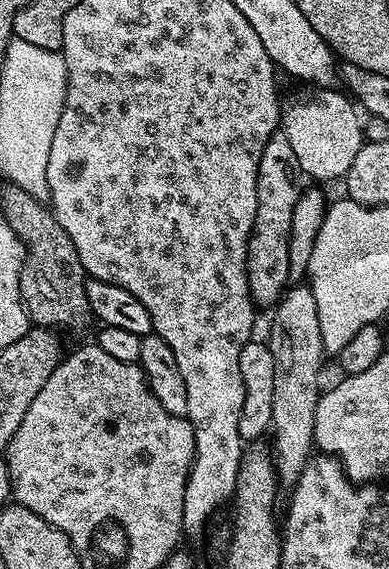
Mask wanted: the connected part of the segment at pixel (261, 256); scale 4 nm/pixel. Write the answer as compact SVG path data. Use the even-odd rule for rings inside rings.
M275 132L268 144L264 144L264 156L260 156L258 169L258 187L256 196L256 220L254 230L248 240L248 256L246 257L246 275L250 285L250 294L254 298L255 307L273 308L278 299L286 293L290 278L288 264L288 236L292 232L292 212L296 209L296 200L300 193L298 178L303 173L296 155L292 152L291 141L283 132Z

